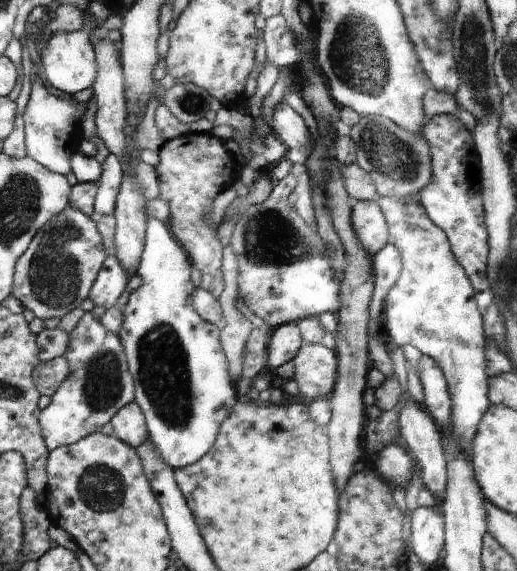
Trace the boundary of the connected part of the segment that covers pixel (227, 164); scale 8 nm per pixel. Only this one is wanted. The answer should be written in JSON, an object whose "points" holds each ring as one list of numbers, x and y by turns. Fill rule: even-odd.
{"points":[[188,131,179,140,174,138,162,145,159,149,160,161,155,166,160,181,159,198,168,204,170,211,170,228,173,229,174,236,181,241,182,248,189,252,194,268,200,270,200,287,211,292,217,299,224,288,220,272,222,244,216,230,212,230,206,222,206,214,212,206,212,200,240,178,242,167,234,158,235,153,237,151,234,147,225,144,211,132]]}

